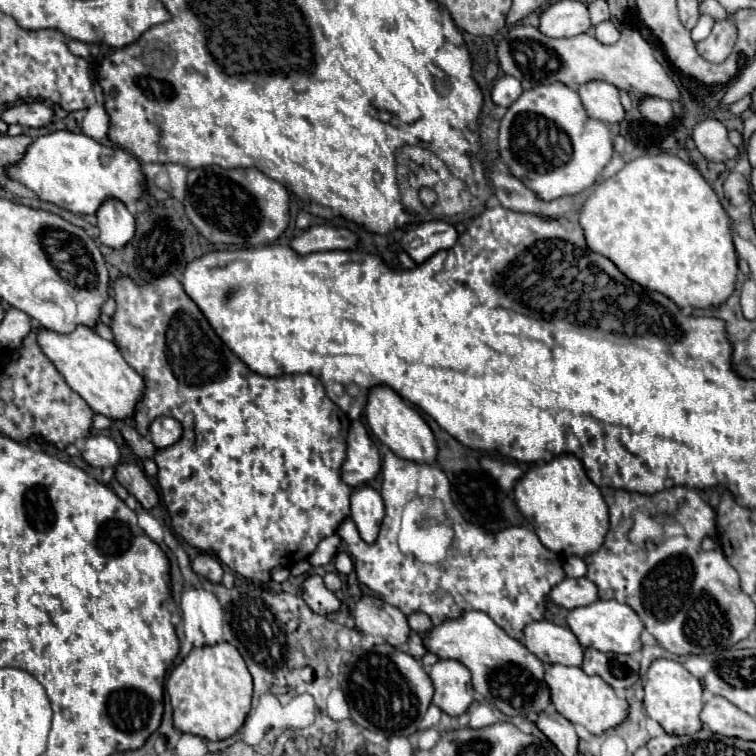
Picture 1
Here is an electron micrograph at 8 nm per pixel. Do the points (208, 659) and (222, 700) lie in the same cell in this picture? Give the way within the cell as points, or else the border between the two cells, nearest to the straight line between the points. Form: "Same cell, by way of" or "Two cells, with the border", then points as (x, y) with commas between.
Same cell, by way of (214, 688)

